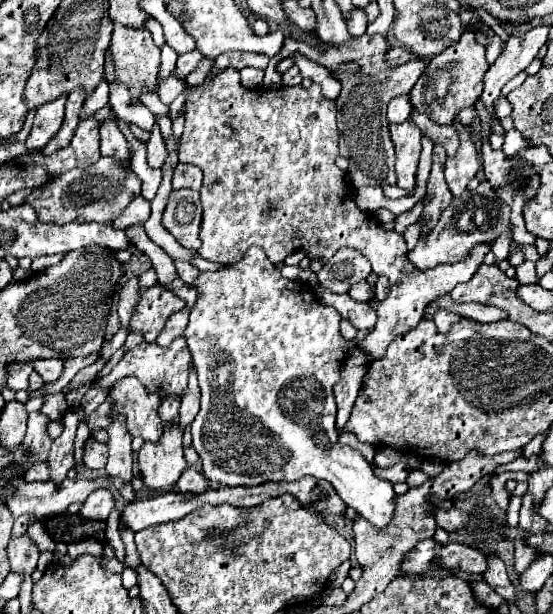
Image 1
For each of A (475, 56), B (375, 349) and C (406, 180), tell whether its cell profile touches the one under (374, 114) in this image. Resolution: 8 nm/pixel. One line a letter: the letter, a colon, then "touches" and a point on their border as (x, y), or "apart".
A: touches (419, 77)
B: touches (337, 127)
C: touches (394, 154)

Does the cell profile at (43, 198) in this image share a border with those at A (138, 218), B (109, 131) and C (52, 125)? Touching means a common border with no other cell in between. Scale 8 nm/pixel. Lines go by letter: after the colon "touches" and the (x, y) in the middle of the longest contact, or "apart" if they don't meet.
A: touches (124, 207)
B: touches (111, 160)
C: apart

